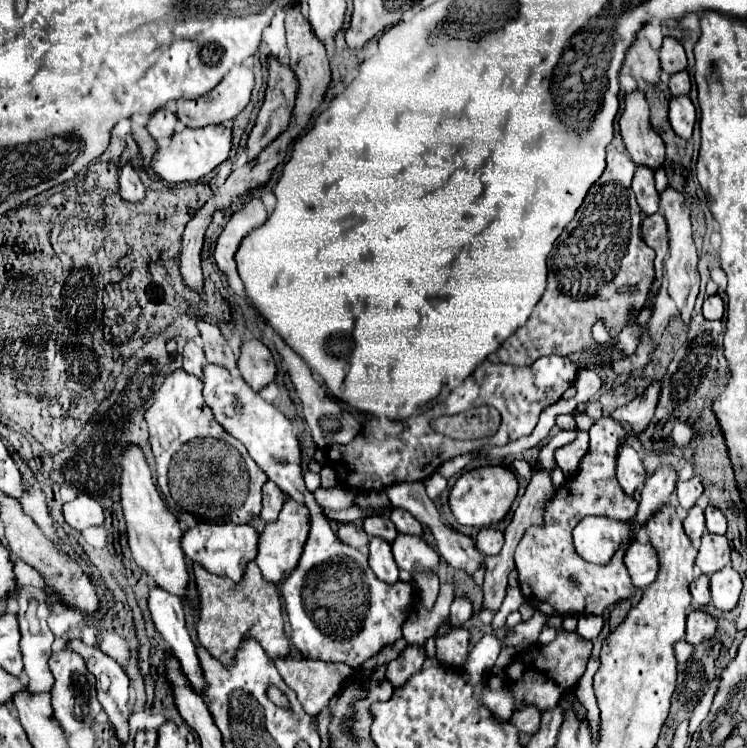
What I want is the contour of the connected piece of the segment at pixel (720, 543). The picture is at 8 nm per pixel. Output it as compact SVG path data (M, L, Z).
M706 532L700 540L700 550L696 556L696 566L700 566L700 570L710 576L716 570L724 568L730 562L730 546L728 546L728 538L720 536L720 534L710 534Z

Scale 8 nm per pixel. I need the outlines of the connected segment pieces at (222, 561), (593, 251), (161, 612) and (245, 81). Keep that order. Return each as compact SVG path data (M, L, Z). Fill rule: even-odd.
M200 522L196 526L190 526L184 530L180 538L184 554L192 560L202 564L208 572L218 576L228 576L230 580L238 582L244 574L244 568L250 560L256 556L256 544L258 544L258 532L252 526L236 526L236 524L208 524Z
M624 150L608 152L606 162L608 164L606 164L604 174L592 184L592 188L588 190L574 220L564 228L564 232L560 234L560 238L556 240L556 244L548 256L548 286L546 286L544 296L534 306L526 326L518 328L494 354L490 354L490 358L488 358L490 362L530 366L540 356L558 354L558 356L570 358L574 354L580 354L586 348L600 350L600 346L590 336L592 324L602 318L606 322L610 334L616 336L622 330L622 326L626 324L628 308L632 306L634 312L638 312L644 306L650 286L652 286L652 278L654 278L652 260L656 254L652 248L646 246L646 242L640 236L640 224L642 224L640 208L638 208L638 204L634 200L634 192L630 188L636 166ZM622 286L636 286L636 292L632 296L616 294L618 288L622 288Z
M152 586L148 590L148 608L150 608L156 630L164 636L174 656L180 660L182 672L192 682L194 690L202 692L204 690L202 668L198 664L196 646L186 630L182 600L166 590L158 590L158 586Z
M236 66L222 78L222 82L214 90L210 90L210 94L204 94L202 98L196 98L196 100L184 100L184 98L178 100L176 102L176 106L178 106L176 116L188 128L202 128L202 126L208 126L208 124L222 124L226 120L232 120L236 114L240 114L244 110L244 106L250 100L252 86L254 86L252 70L246 68L246 66Z

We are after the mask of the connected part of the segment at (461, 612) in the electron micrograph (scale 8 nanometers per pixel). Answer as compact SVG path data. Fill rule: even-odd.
M456 598L452 602L452 608L450 608L450 624L452 624L452 630L464 628L464 624L470 618L472 618L472 606L470 606L468 598Z

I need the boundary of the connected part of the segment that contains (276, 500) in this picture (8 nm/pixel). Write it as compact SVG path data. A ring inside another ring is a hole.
M270 480L264 484L262 494L264 494L264 498L262 498L264 508L262 508L260 518L262 518L264 522L274 522L274 518L278 518L278 514L280 514L280 510L282 510L284 494L282 494L282 490L280 490L274 482L270 482Z

